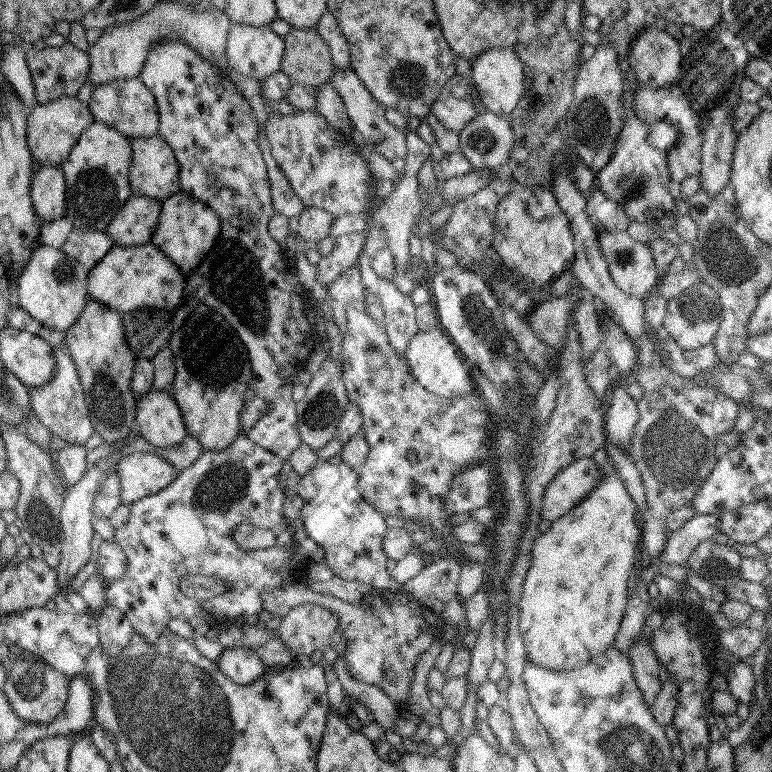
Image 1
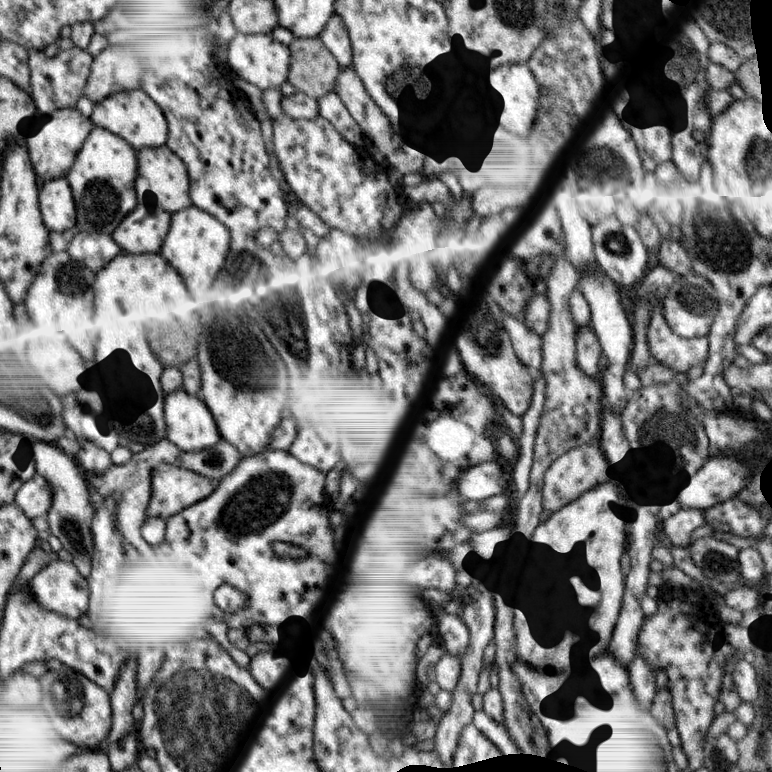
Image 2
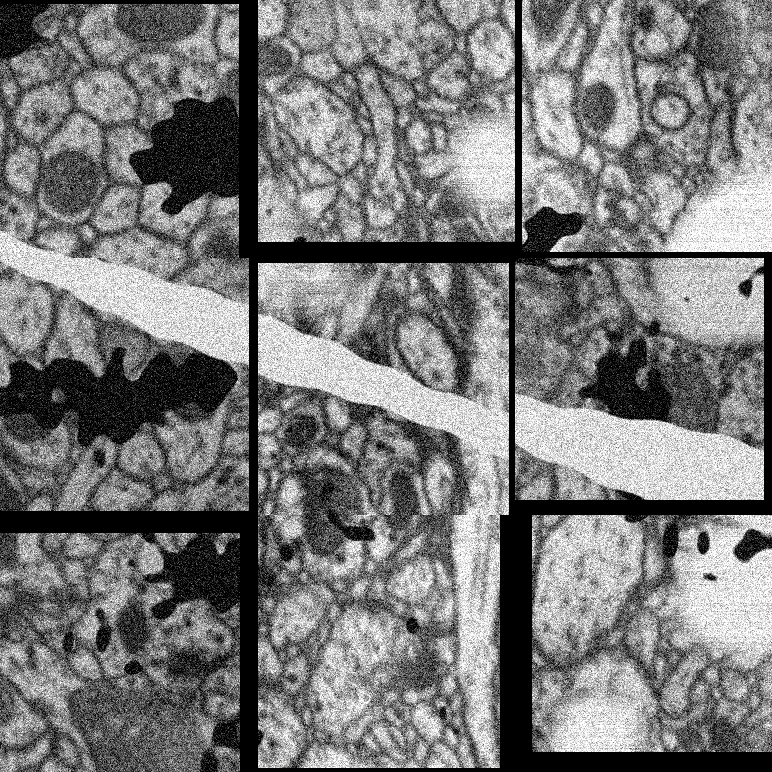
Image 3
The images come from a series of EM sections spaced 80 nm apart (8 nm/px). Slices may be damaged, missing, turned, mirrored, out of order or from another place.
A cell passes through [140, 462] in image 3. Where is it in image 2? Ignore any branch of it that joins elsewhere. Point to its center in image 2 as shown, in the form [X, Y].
[191, 427]

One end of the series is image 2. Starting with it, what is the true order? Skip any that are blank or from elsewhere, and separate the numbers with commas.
2, 1, 3

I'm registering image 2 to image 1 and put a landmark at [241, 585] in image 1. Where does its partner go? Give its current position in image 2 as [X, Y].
[274, 598]

